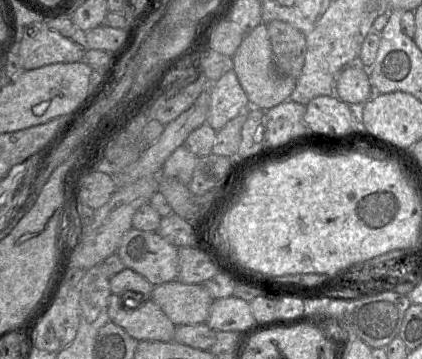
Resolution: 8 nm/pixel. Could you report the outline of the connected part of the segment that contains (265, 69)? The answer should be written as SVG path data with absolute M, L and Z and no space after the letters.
M261 23L245 34L241 44L232 56L233 71L243 88L249 105L268 110L289 99L296 88L297 79L280 73L273 61L273 53L267 33L267 23Z

